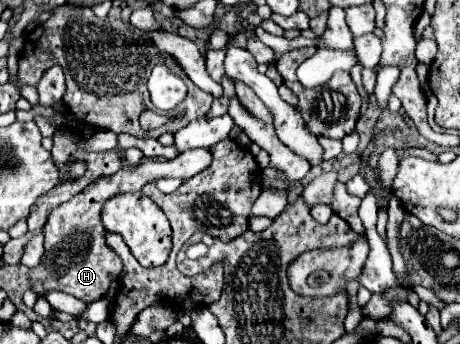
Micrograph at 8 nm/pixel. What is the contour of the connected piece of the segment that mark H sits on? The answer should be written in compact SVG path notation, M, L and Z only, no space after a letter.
M190 149L180 153L172 161L144 159L136 167L126 167L110 177L102 177L100 181L94 181L82 193L78 193L64 205L52 209L44 225L44 261L40 261L40 265L32 267L28 273L30 289L38 297L44 297L48 291L64 291L78 299L104 297L110 283L116 281L116 277L124 267L120 257L106 243L106 229L102 227L102 221L100 221L104 203L120 193L136 193L146 183L156 181L160 177L190 179L202 169L206 169L210 161L212 161L212 155L208 149Z

